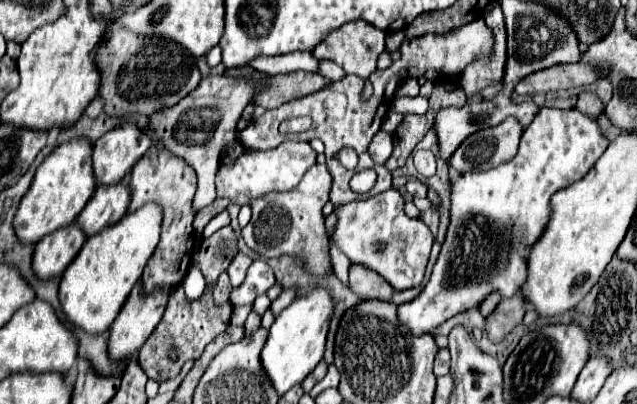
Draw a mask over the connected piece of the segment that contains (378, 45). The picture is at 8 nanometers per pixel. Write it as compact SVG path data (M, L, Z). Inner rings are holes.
M359 19L359 21L349 21L343 27L329 31L325 39L317 43L317 47L313 47L313 55L317 59L331 59L337 65L341 65L345 73L353 73L367 79L377 69L377 57L379 53L383 53L383 49L385 49L385 31Z

